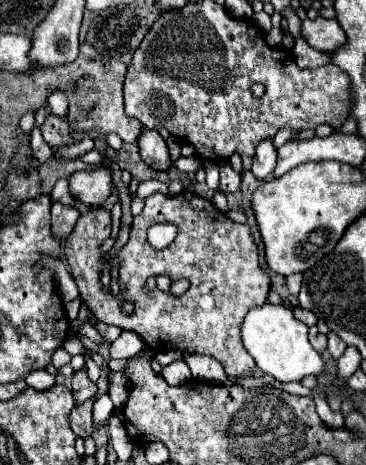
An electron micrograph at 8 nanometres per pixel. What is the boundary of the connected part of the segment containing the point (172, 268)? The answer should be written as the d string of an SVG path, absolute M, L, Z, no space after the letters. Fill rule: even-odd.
M160 192L146 198L142 214L134 216L128 244L114 260L114 268L120 280L126 284L126 294L104 294L98 278L102 264L100 244L106 238L66 238L64 254L70 272L80 288L80 296L90 306L94 316L106 324L114 324L122 330L136 332L148 348L154 352L180 350L186 354L206 354L216 358L230 378L240 378L256 370L254 358L246 352L240 326L248 308L266 304L270 290L270 276L258 262L258 246L244 224L232 222L220 212L212 200L200 198L194 192L164 196ZM156 222L170 222L178 226L174 242L164 250L154 250L146 240L146 230ZM168 274L174 282L180 278L190 280L190 290L182 296L162 292L158 288L148 290L146 280L150 276ZM122 300L134 304L132 314L124 314Z

